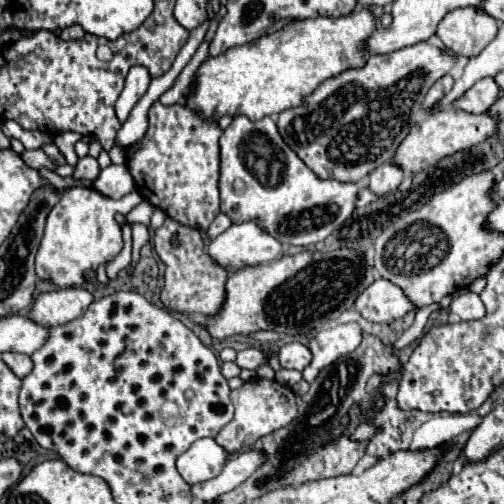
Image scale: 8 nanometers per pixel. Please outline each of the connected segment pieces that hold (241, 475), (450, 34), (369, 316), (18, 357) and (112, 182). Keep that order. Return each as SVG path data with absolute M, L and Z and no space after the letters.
M243 452L237 458L229 460L223 466L219 476L215 476L207 482L193 484L191 494L193 494L193 498L197 498L201 502L215 500L217 496L221 496L225 492L231 492L233 488L243 484L257 470L259 464L263 464L263 456L259 456L259 452Z
M457 8L449 12L437 28L437 36L443 44L463 58L479 56L497 32L497 20L487 16L481 8Z
M377 278L355 300L355 310L369 322L393 322L413 308L403 290L383 278Z
M7 352L7 354L1 354L1 360L13 370L15 376L23 378L31 372L31 358L27 354L15 354L15 352Z
M125 164L121 166L107 166L101 170L99 178L93 182L93 188L99 190L103 196L109 196L113 200L123 198L125 194L131 192L131 174Z

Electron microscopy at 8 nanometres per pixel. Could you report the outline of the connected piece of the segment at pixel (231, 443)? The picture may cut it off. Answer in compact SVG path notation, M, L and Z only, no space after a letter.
M253 378L253 380L245 382L241 388L231 390L231 400L235 404L235 418L215 438L215 442L229 454L243 452L243 450L251 448L259 438L287 426L297 416L293 390L279 384L277 380Z

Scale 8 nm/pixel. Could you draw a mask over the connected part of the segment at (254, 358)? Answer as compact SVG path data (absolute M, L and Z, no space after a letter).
M247 348L237 352L237 366L239 368L247 368L247 370L255 370L259 364L265 364L267 360L263 358L263 354L257 348Z

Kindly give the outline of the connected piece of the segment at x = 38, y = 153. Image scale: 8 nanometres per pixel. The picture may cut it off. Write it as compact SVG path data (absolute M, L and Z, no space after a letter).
M25 150L25 152L21 154L21 158L23 158L23 162L25 162L29 168L35 168L35 170L47 168L47 170L55 172L55 162L53 162L43 150Z

